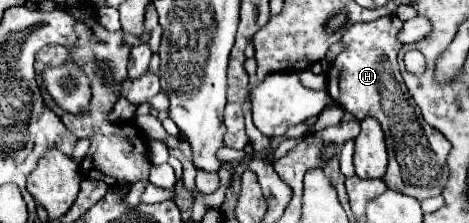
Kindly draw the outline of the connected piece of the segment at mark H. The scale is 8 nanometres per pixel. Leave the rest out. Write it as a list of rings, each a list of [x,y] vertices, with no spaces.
[[[385,16],[367,24],[351,26],[341,38],[347,48],[333,60],[333,68],[327,74],[327,92],[333,102],[339,102],[339,106],[357,120],[363,120],[365,116],[379,120],[389,152],[389,166],[383,176],[385,184],[405,196],[425,200],[439,196],[447,184],[449,168],[445,158],[451,144],[439,130],[421,118],[417,104],[405,90],[397,64],[397,54],[403,46],[397,42],[401,26],[403,22],[397,16]]]

